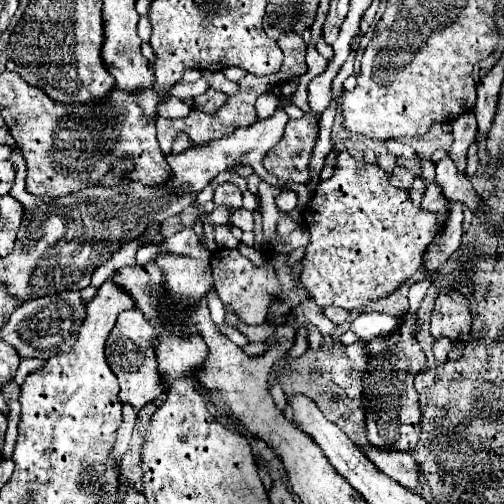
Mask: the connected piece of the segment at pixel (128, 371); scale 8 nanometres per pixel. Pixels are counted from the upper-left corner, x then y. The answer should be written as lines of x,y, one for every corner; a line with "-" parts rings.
126,310
120,312
106,340
106,360
120,384
118,400
122,404
130,404
136,410
154,402
164,392
164,388
160,388
160,378
156,376
156,358
154,358
156,354
152,352
150,338
152,338
152,326
148,320
144,320
144,314
136,310

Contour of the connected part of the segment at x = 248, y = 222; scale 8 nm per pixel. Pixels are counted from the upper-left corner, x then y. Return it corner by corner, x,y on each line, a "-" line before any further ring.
246,208
236,210
236,212
230,216
230,222
232,222
234,226
238,226
240,230
244,230
244,232
250,232
250,230
252,230
252,226
254,226
252,212
248,212

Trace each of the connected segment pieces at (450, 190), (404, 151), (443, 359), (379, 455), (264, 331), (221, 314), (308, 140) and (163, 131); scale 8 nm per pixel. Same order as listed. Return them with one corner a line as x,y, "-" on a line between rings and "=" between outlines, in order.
450,156
436,162
436,182
450,202
464,202
470,210
480,210
478,194
474,192
470,180
456,168
=
386,140
386,148
390,150
390,154
394,154
398,158
416,158
414,148
408,144
402,144
398,140
=
436,338
434,344
432,344
436,362
438,362
438,364
446,364
446,362
450,360
450,358
448,358
448,352
452,352
454,348
460,348
460,344
456,344
456,340
450,340
450,338
=
372,444
362,446
362,452
366,458
382,470
386,476
396,480
400,486
414,490
418,484
418,464
412,458
410,452
396,452
396,450
384,450
376,448
=
240,322
237,329
244,334
250,342
264,342
274,333
275,325
266,323
259,326
249,326
244,322
=
211,289
206,298
212,320
217,325
223,325
225,323
225,309
216,291
=
304,114
300,120
288,120
284,138
266,154
264,168
278,180
302,182
310,180
308,160
318,138
318,120
=
158,118
156,120
156,130
158,130
158,142
160,142
162,152
170,152
172,142
176,138
176,120

